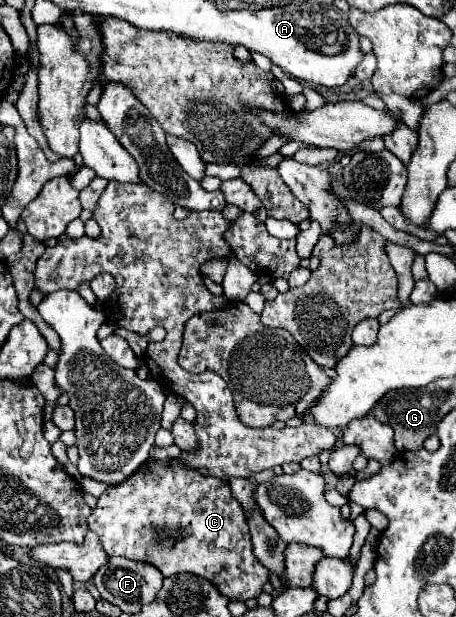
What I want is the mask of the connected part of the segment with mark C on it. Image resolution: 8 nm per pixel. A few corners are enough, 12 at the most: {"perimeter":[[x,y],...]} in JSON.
{"perimeter":[[149,459],[87,519],[109,557],[261,595],[219,477]]}

